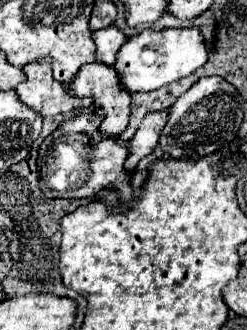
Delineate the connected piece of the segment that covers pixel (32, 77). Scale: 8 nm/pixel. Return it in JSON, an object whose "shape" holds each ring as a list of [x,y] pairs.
{"shape":[[[50,56],[26,64],[26,82],[16,86],[16,94],[24,104],[28,104],[32,110],[40,112],[44,118],[46,116],[56,116],[60,112],[72,110],[76,96],[70,96],[58,80],[52,76],[52,60]]]}

